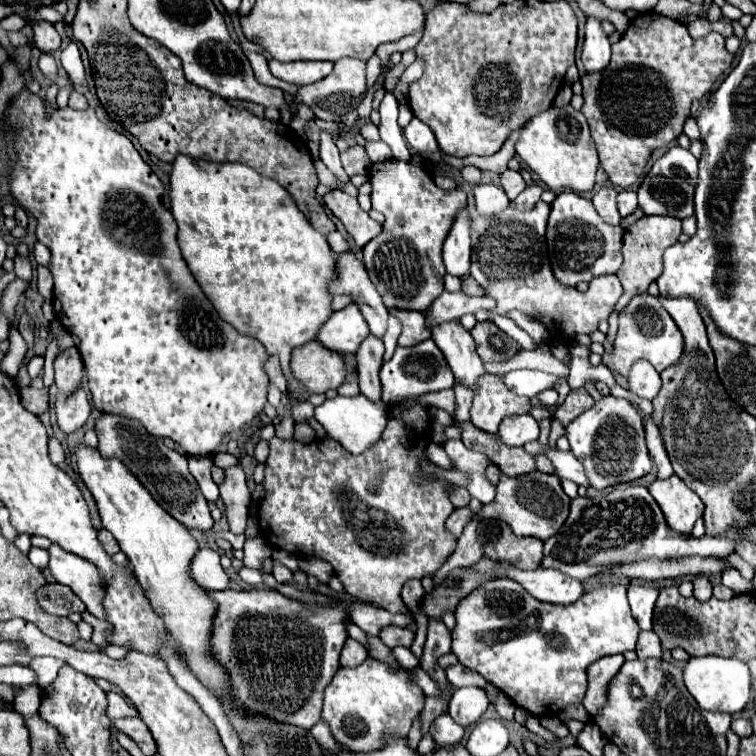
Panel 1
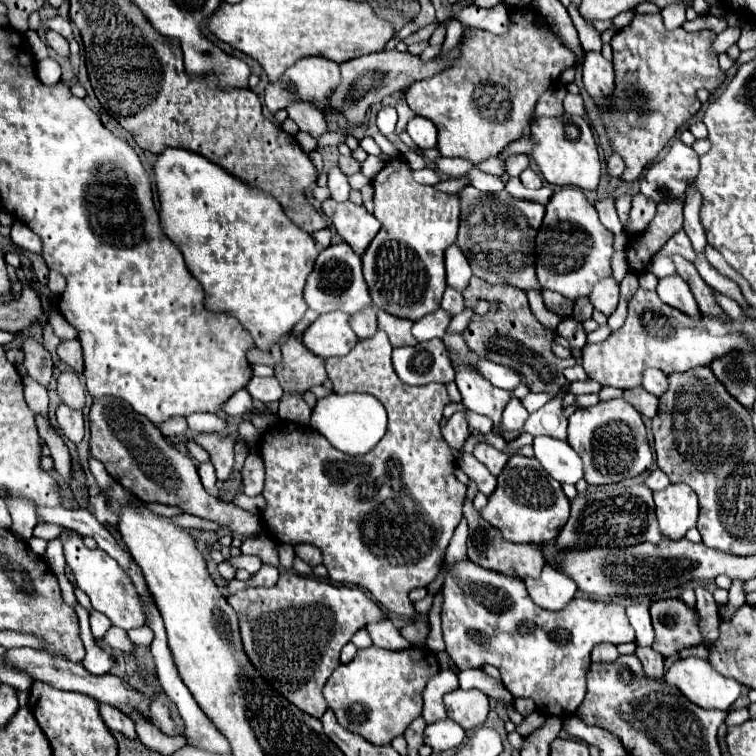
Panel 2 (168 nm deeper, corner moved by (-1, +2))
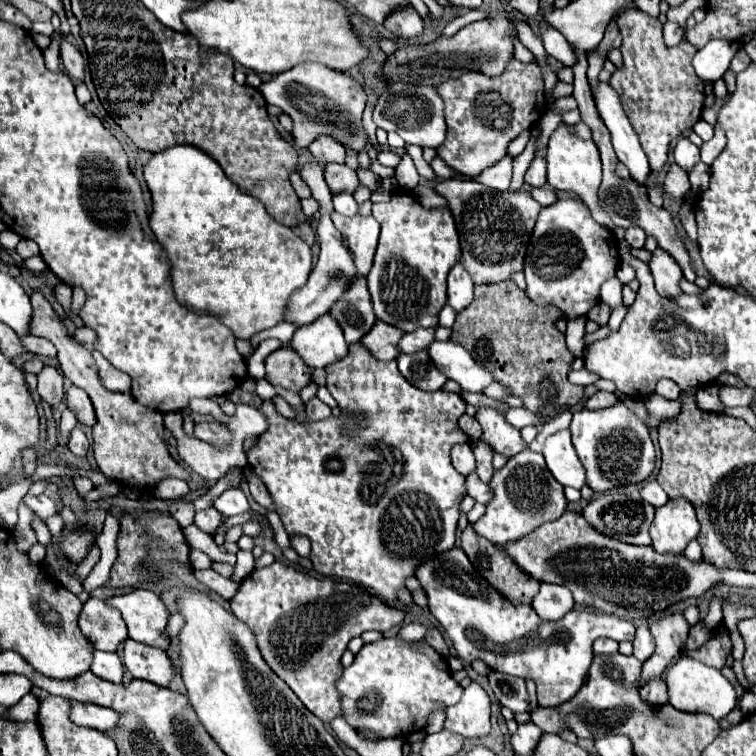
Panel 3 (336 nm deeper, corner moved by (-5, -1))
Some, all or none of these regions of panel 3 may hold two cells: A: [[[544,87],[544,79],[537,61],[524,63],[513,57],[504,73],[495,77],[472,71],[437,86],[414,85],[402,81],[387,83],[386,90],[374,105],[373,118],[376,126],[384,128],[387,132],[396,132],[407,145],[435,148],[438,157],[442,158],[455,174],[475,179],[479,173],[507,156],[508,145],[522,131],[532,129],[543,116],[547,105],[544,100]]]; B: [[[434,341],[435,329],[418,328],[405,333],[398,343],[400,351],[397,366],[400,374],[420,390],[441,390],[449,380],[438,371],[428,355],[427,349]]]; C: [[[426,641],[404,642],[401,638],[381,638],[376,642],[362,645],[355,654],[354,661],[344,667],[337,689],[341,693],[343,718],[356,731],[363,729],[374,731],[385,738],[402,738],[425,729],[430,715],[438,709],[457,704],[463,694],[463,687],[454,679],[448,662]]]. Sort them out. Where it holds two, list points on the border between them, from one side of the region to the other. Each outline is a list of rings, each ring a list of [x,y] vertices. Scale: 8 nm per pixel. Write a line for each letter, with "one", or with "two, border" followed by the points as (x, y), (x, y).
A: two, border (437, 86), (436, 89), (443, 104), (446, 135), (443, 142), (435, 148)
B: two, border (426, 349), (416, 353), (402, 353), (399, 355)
C: one

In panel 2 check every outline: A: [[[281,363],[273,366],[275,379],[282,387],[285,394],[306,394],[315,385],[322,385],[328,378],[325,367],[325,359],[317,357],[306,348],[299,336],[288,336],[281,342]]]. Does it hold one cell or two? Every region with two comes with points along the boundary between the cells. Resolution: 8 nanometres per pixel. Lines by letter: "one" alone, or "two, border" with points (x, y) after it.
A: one

